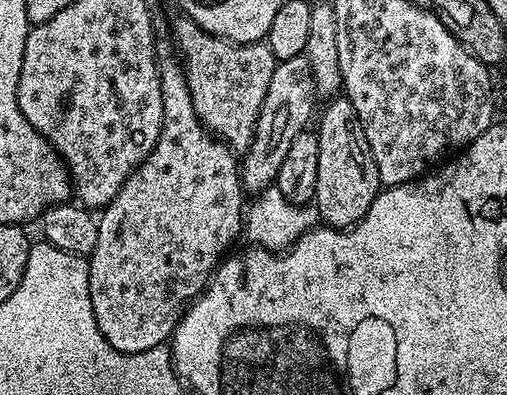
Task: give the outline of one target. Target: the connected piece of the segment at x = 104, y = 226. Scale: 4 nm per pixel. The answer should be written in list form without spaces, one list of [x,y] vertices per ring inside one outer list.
[[[157,40],[156,59],[160,67],[162,115],[164,116],[162,131],[158,135],[158,143],[154,143],[154,147],[147,159],[134,170],[130,175],[130,179],[118,191],[118,195],[114,195],[114,199],[110,204],[104,206],[99,214],[98,247],[94,247],[94,251],[87,258],[90,303],[94,307],[94,319],[98,323],[98,331],[102,331],[102,335],[106,339],[106,343],[110,343],[110,347],[114,347],[123,353],[145,353],[154,347],[165,344],[171,338],[185,310],[203,293],[208,282],[211,281],[212,274],[215,273],[217,265],[224,260],[226,254],[233,248],[233,246],[231,247],[232,240],[239,233],[241,236],[242,217],[240,221],[240,208],[243,207],[244,200],[246,200],[240,183],[240,166],[237,154],[229,149],[219,137],[213,137],[209,133],[208,128],[198,119],[194,109],[194,99],[190,97],[190,87],[186,83],[184,66],[174,56],[174,45],[171,40]]]

